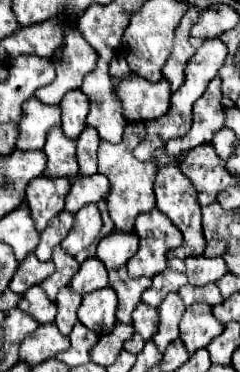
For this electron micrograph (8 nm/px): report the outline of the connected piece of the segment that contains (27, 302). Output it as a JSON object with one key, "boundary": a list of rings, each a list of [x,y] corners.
{"boundary":[[[39,285],[27,289],[19,301],[19,309],[25,313],[31,313],[39,323],[53,323],[57,315],[57,307],[53,301],[47,299],[43,289]]]}

